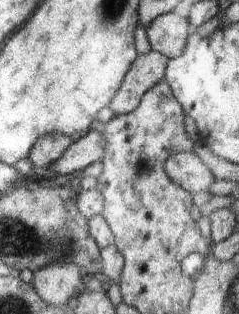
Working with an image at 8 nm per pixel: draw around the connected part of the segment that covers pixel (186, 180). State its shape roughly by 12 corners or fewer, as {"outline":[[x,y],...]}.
{"outline":[[192,151],[172,154],[165,172],[192,195],[209,191],[210,169]]}

